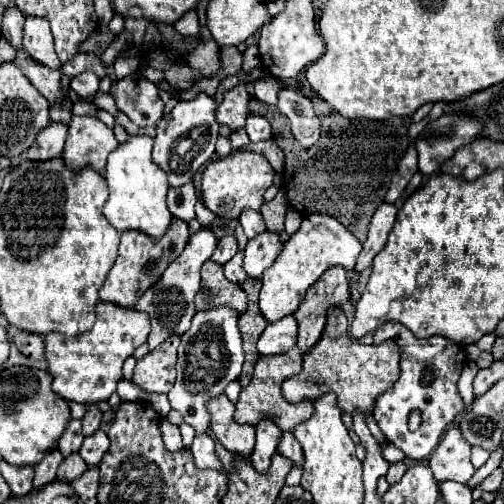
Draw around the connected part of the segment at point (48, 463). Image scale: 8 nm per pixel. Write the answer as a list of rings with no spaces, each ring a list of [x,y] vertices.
[[[53,450],[49,454],[45,454],[45,458],[35,466],[35,478],[33,478],[33,490],[41,490],[43,486],[47,486],[49,482],[55,480],[55,470],[57,466],[63,462],[63,456],[59,454],[59,450]]]

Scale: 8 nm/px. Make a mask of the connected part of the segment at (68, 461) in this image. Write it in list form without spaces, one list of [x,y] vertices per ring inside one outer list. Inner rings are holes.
[[[71,454],[71,458],[65,458],[65,462],[57,470],[57,480],[61,482],[73,482],[87,470],[87,464],[79,454]]]

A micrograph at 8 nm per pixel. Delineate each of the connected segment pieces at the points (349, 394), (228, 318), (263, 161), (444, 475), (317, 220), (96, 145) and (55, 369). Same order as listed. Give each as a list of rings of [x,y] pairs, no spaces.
[[[331,308],[327,312],[327,326],[323,330],[321,342],[317,342],[311,352],[303,356],[303,370],[283,382],[283,396],[287,402],[297,404],[303,400],[317,400],[327,392],[335,392],[343,412],[351,414],[355,410],[371,414],[375,400],[395,382],[399,376],[399,348],[387,340],[381,346],[359,344],[347,334],[347,318],[341,308]]]
[[[227,306],[199,310],[193,318],[191,328],[181,336],[179,344],[179,358],[177,358],[177,380],[169,392],[171,408],[175,408],[189,426],[195,428],[195,440],[191,444],[191,452],[195,456],[195,464],[201,468],[221,470],[221,462],[215,454],[215,442],[207,434],[209,428],[209,412],[207,402],[223,394],[225,386],[239,378],[241,364],[243,364],[243,348],[241,348],[241,334],[237,328],[239,314]]]
[[[233,152],[227,158],[217,158],[205,168],[201,180],[201,200],[219,218],[239,218],[243,208],[259,212],[263,206],[263,192],[273,184],[273,178],[275,170],[265,156],[255,152]]]
[[[449,428],[429,458],[429,468],[437,482],[455,480],[465,484],[473,476],[473,464],[469,460],[471,444],[463,438],[459,428]]]
[[[311,214],[303,220],[299,232],[295,232],[285,244],[283,252],[277,256],[275,264],[263,272],[259,308],[269,322],[277,322],[283,316],[293,314],[299,304],[305,300],[307,290],[333,266],[343,266],[347,272],[351,293],[352,278],[350,273],[355,268],[355,260],[361,252],[361,242],[335,218],[325,214]]]
[[[73,116],[69,122],[67,142],[61,154],[65,166],[73,172],[81,172],[91,166],[97,172],[105,170],[107,156],[119,146],[111,128],[107,128],[99,118]]]
[[[99,302],[97,320],[89,332],[73,340],[67,340],[61,334],[51,332],[45,338],[45,358],[53,376],[53,390],[65,400],[81,404],[97,404],[109,400],[109,396],[117,388],[117,382],[123,378],[121,366],[125,358],[129,358],[135,352],[135,348],[147,342],[149,328],[151,324],[147,314],[137,312],[133,308],[129,310],[109,302]]]

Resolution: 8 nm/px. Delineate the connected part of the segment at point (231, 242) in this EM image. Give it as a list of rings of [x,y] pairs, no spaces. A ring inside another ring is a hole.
[[[223,236],[221,240],[219,240],[219,244],[217,244],[217,250],[215,250],[215,254],[211,256],[211,260],[213,262],[217,262],[217,264],[225,264],[225,262],[229,262],[235,254],[237,254],[237,240],[235,240],[235,236]]]

